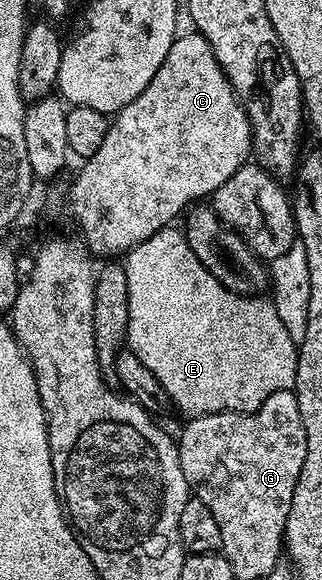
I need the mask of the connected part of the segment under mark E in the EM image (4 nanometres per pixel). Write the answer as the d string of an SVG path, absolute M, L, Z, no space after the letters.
M175 225L163 227L157 233L153 233L153 237L141 241L141 245L132 247L130 251L126 252L125 266L129 281L129 325L127 326L126 346L140 359L141 364L149 369L154 377L157 377L157 381L161 388L165 389L170 402L175 407L179 406L184 411L184 416L208 415L218 411L256 411L265 400L273 397L273 393L290 391L294 388L297 377L297 361L299 360L298 346L293 341L293 337L289 337L289 332L286 331L281 317L277 317L277 309L270 298L259 295L238 295L225 285L221 285L221 281L217 281L217 277L213 277L213 273L209 273L209 269L205 269L205 265L201 265L197 253L193 253L193 249L189 249L186 234L180 228L178 231L177 228L178 226Z

